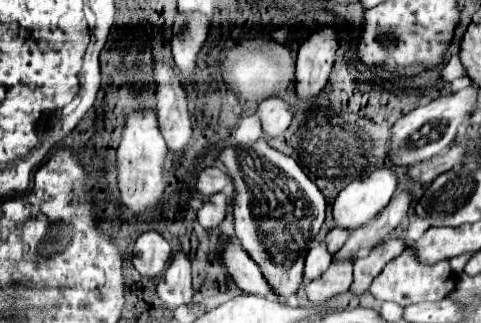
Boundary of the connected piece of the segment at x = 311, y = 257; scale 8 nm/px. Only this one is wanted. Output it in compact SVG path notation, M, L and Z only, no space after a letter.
M318 241L314 247L308 249L306 253L306 263L304 263L304 277L316 279L320 277L328 265L332 263L332 253L326 249L324 241Z

